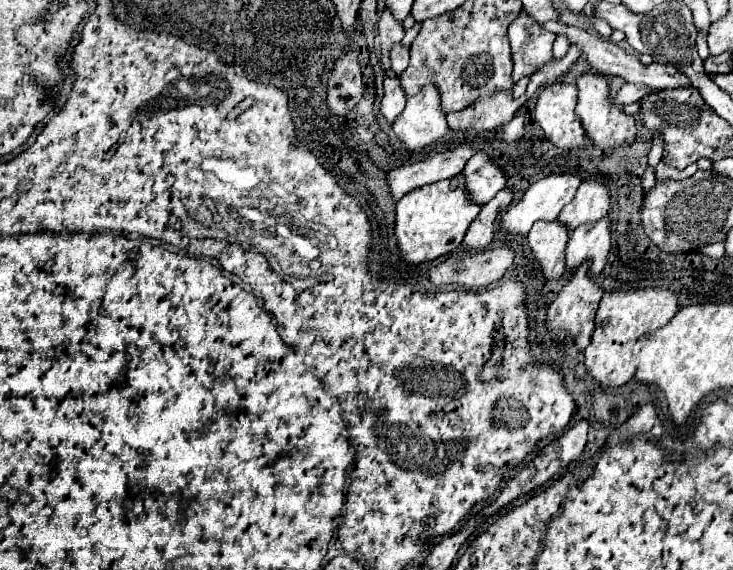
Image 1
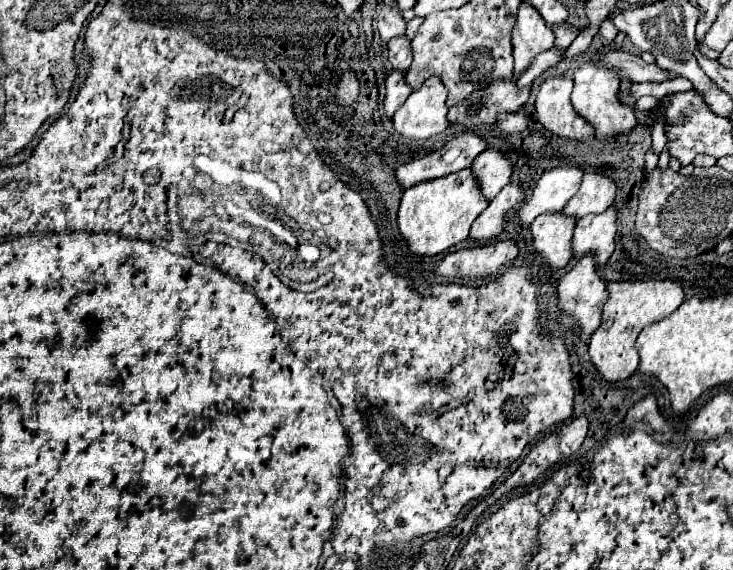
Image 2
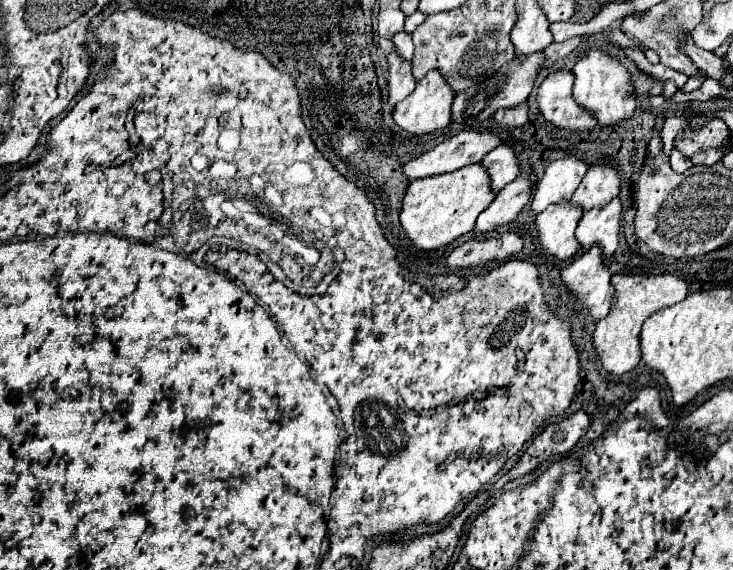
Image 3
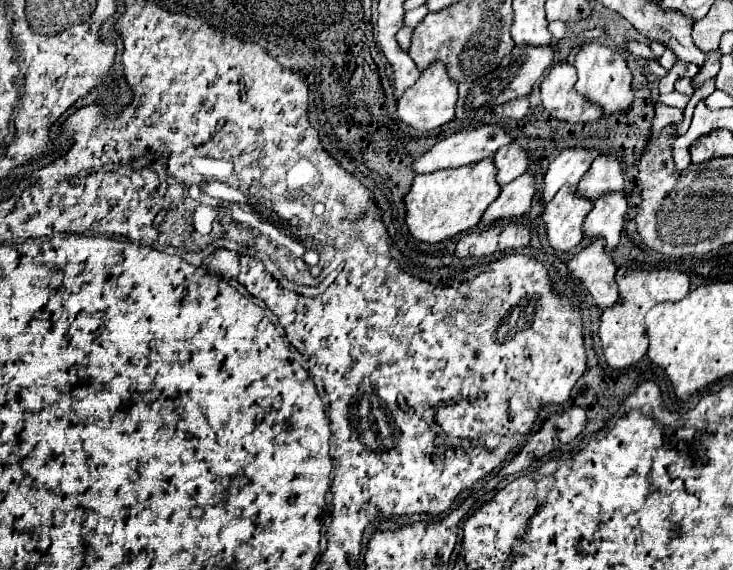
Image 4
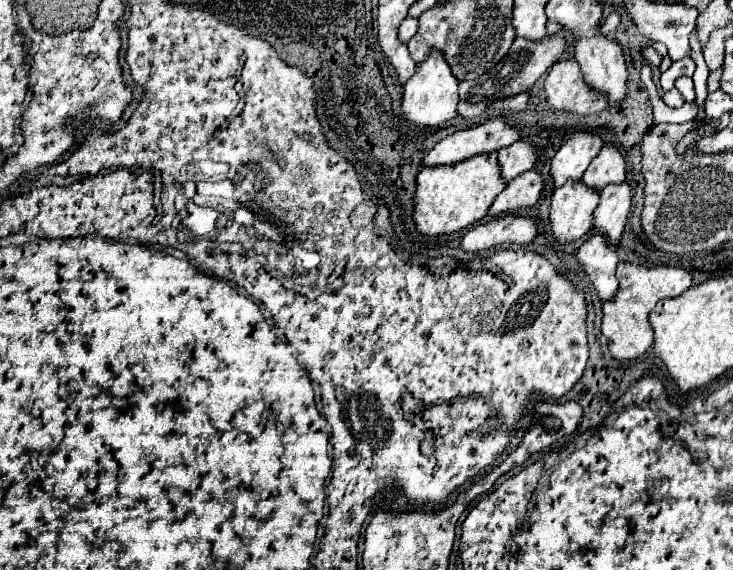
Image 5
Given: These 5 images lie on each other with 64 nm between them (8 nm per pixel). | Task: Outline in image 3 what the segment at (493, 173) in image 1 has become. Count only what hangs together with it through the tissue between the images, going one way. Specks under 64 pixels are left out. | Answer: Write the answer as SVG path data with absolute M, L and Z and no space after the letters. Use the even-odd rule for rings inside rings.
M498 146L492 152L484 156L480 162L490 178L490 188L494 194L498 194L506 184L516 180L518 176L518 158L508 146Z

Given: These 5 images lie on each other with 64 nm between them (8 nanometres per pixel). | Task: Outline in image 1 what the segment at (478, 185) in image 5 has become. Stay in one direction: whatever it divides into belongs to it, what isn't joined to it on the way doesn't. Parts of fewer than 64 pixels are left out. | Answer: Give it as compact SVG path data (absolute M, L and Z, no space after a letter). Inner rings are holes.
M460 174L450 180L440 180L436 184L428 184L408 192L396 204L394 234L398 240L400 260L408 264L422 264L452 254L460 246L470 222L478 216L480 208L482 206L468 200Z

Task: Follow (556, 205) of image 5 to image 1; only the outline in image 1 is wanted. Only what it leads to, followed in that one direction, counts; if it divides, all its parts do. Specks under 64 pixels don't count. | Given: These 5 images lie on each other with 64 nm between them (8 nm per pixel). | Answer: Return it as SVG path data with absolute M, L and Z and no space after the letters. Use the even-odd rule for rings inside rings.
M536 222L528 232L528 246L546 280L558 280L564 274L564 248L568 230L558 222Z

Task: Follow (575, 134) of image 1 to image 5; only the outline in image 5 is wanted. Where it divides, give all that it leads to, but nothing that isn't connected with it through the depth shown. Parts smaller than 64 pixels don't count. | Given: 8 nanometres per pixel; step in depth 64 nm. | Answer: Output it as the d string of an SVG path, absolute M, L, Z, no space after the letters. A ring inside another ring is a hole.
M574 60L556 62L544 80L544 90L548 106L556 112L590 116L600 114L608 106L604 94L592 92L584 84L580 66Z

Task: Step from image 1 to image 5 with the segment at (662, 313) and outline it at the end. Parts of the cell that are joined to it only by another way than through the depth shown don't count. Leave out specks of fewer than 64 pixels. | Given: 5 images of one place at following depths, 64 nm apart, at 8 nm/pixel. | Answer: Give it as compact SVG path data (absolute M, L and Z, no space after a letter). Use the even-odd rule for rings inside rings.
M620 264L616 267L616 278L620 282L618 294L614 300L602 306L602 334L608 340L608 350L614 360L626 362L640 358L652 346L652 328L648 324L650 308L662 298L680 296L692 285L691 274L681 267L667 265L645 266L637 264Z

